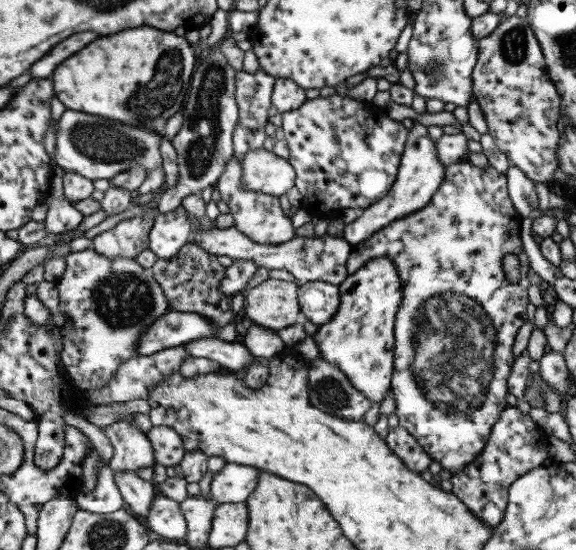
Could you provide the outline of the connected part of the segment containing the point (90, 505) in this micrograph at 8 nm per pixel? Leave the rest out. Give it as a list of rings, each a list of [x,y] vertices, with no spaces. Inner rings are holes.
[[[108,464],[99,467],[95,488],[92,491],[79,491],[75,496],[79,510],[109,514],[127,508],[117,485],[114,470]]]

